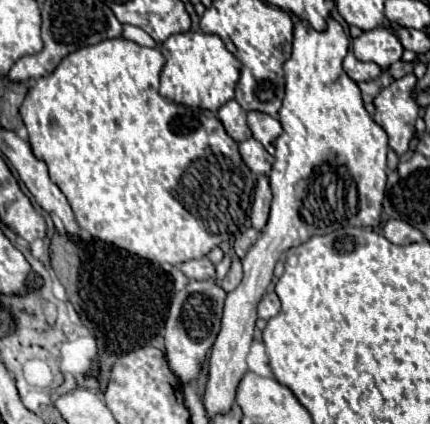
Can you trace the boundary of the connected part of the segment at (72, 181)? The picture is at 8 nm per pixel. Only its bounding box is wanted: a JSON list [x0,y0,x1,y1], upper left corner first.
[20,38,256,266]

